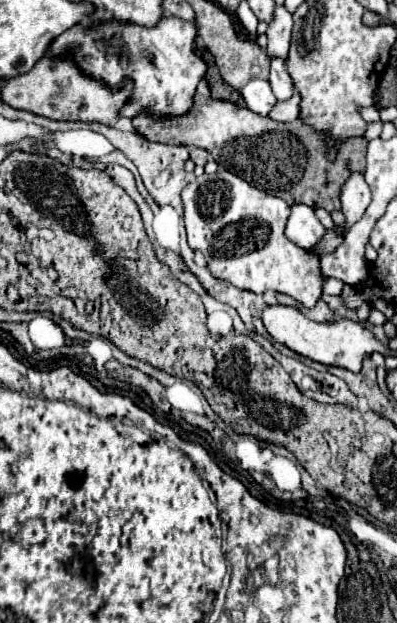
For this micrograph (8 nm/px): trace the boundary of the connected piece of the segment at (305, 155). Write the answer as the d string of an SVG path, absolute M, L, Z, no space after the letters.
M203 80L195 92L195 110L183 118L155 122L149 114L133 118L135 130L153 142L199 146L231 174L247 180L251 186L283 198L289 206L307 204L321 206L327 212L341 210L341 190L353 172L365 174L367 140L351 138L337 150L329 152L323 146L323 134L311 130L299 118L291 124L279 124L267 116L259 116L249 108L239 108L233 102L211 98L209 86Z

